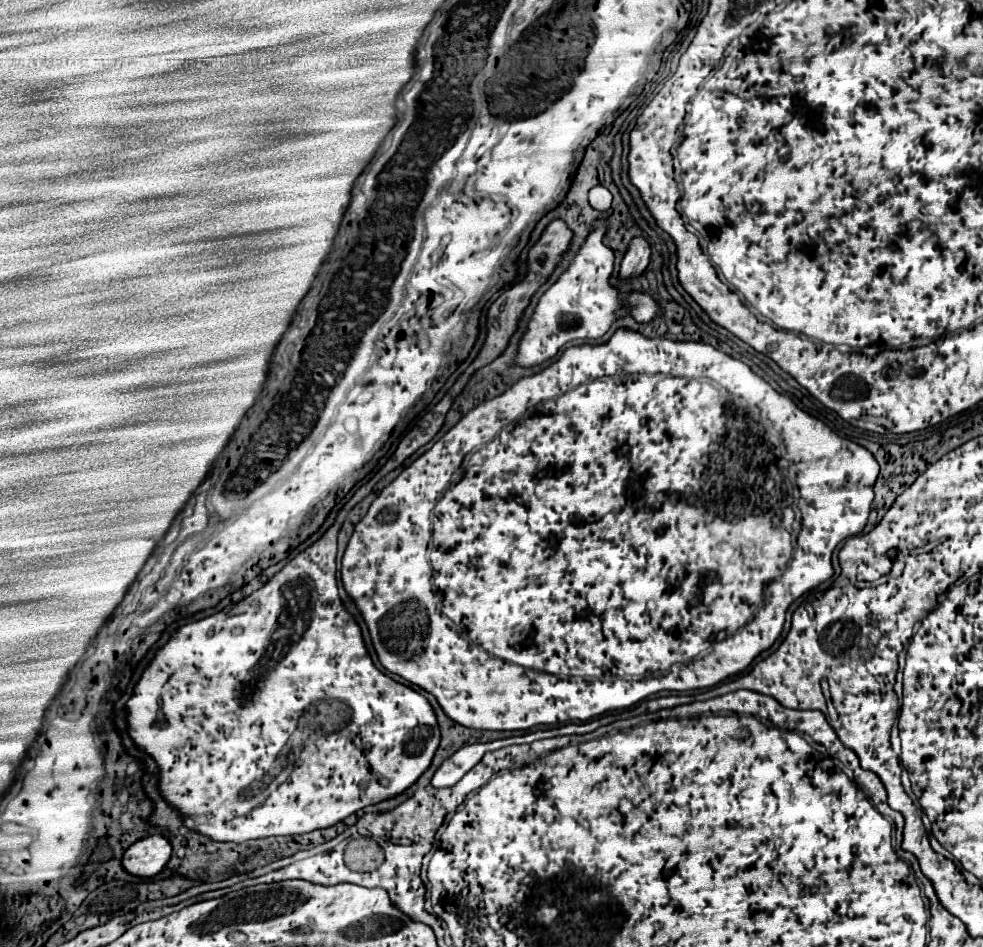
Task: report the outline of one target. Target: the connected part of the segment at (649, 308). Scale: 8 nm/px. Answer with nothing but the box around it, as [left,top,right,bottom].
[626,292,658,322]

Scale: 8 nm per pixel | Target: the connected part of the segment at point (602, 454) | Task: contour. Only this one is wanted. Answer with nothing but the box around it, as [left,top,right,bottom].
[340,328,878,732]

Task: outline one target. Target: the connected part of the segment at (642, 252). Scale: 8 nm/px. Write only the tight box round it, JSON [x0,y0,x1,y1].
[618,238,650,280]

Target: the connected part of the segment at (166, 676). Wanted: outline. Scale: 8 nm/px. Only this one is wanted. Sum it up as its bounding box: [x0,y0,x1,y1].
[128,220,572,842]

